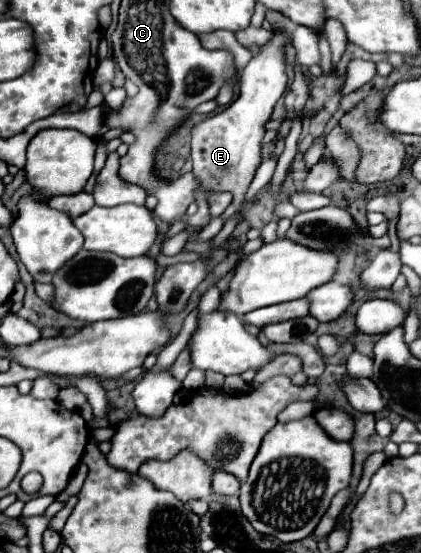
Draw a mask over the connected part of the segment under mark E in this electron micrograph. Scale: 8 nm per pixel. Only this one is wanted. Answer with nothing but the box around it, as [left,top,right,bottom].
[191,35,287,219]

